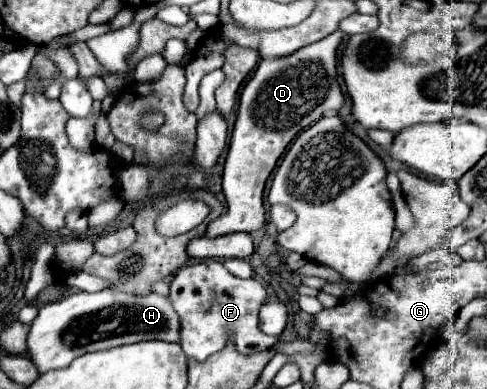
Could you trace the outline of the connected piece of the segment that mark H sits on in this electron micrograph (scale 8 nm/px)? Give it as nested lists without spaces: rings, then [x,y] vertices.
[[[105,289],[99,293],[77,291],[59,301],[45,303],[39,309],[39,315],[31,323],[31,331],[27,337],[29,357],[37,365],[39,373],[47,373],[49,369],[67,367],[75,357],[111,349],[127,343],[139,341],[179,341],[179,319],[169,303],[169,297],[163,297],[155,291],[147,295],[123,293],[117,289]]]

